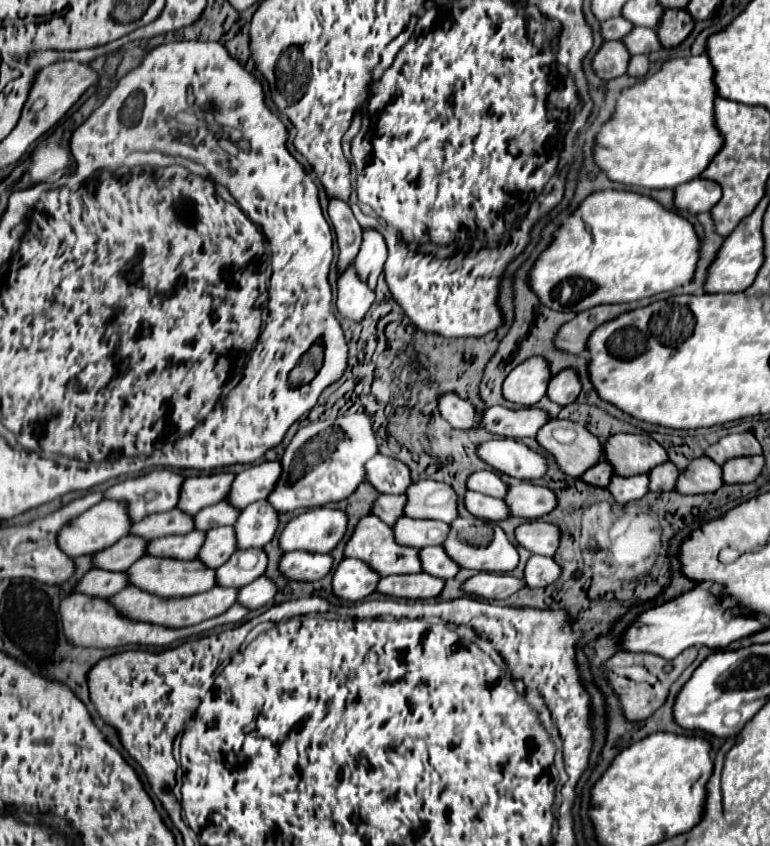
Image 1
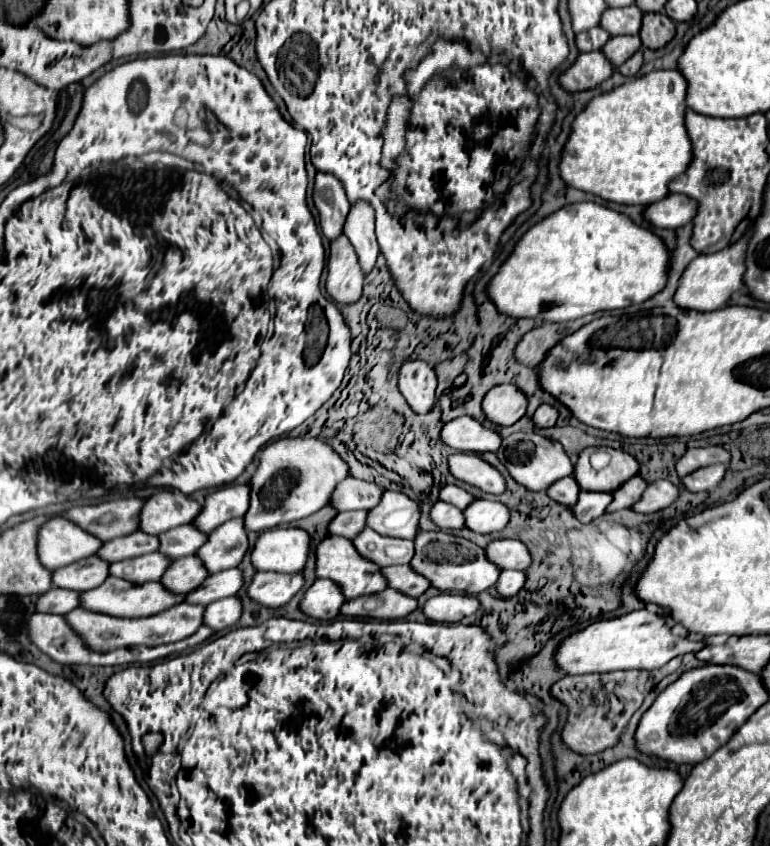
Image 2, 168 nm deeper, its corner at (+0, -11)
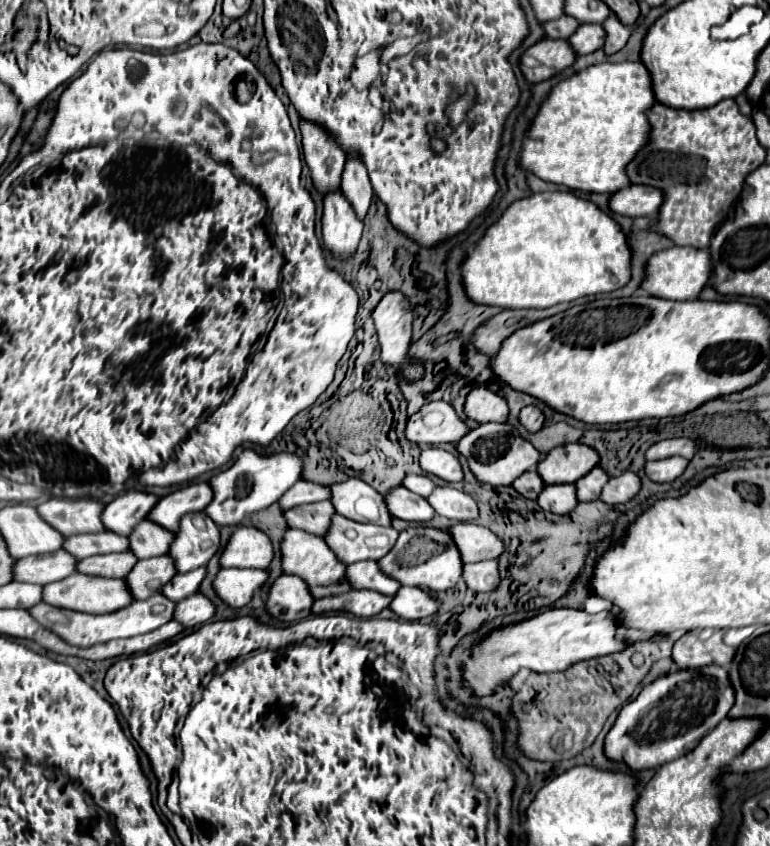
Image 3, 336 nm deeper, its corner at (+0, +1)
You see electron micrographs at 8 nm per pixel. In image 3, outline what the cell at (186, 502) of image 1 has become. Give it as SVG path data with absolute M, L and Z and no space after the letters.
M129 489L123 495L115 497L101 511L101 523L105 531L129 535L133 527L147 517L147 511L151 511L151 503L155 503L155 499L157 495L149 495L135 489Z

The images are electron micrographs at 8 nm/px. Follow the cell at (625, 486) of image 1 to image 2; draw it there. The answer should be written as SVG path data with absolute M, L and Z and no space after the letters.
M583 491L579 497L579 503L573 505L575 515L579 515L581 523L591 523L593 519L601 517L607 513L609 503L613 503L611 493L593 493L593 491Z

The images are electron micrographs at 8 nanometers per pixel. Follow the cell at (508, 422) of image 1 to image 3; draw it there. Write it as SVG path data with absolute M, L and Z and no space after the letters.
M431 401L431 403L423 405L417 413L413 413L407 419L407 425L405 425L405 439L415 443L415 445L455 443L455 439L459 439L459 435L465 435L465 433L467 433L467 425L455 415L455 409L443 401Z

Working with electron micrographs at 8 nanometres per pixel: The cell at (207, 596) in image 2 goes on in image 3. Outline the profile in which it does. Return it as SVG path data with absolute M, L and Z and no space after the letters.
M199 567L195 571L187 571L183 575L175 575L169 583L165 583L165 587L163 587L161 593L167 599L171 599L171 601L177 603L177 601L181 601L181 599L197 593L203 575L205 575L205 567Z

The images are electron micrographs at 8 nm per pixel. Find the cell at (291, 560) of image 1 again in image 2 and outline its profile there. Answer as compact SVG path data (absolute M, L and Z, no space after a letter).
M257 571L253 583L247 587L249 595L267 607L283 607L305 587L305 577L301 573L275 573Z

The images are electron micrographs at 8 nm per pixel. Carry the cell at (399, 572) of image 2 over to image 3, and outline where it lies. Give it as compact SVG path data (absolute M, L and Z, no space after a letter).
M359 561L359 563L347 565L345 581L355 591L369 589L381 595L393 595L399 589L399 583L395 583L393 579L387 579L387 575L383 575L379 567L375 567L375 561Z

